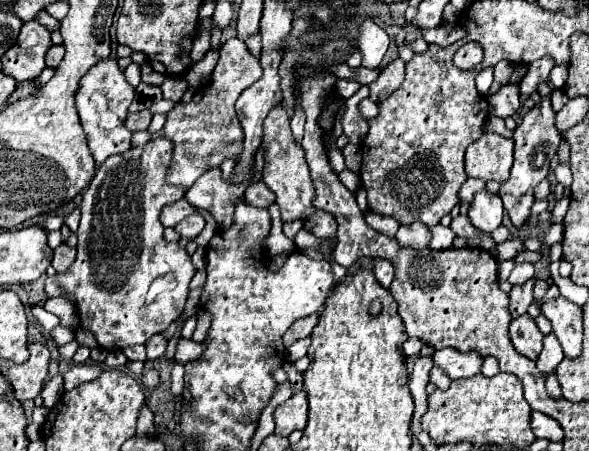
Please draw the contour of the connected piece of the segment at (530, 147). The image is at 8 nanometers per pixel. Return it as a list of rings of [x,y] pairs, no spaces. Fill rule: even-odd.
[[[542,97],[538,105],[534,105],[534,109],[530,109],[522,123],[516,127],[512,139],[514,139],[514,165],[510,169],[510,177],[508,181],[504,181],[500,185],[498,195],[504,201],[504,209],[510,215],[510,221],[514,225],[514,229],[522,229],[522,225],[528,221],[530,217],[530,209],[534,205],[534,187],[546,179],[548,169],[550,169],[550,161],[560,145],[560,133],[554,127],[554,117],[556,113],[550,107],[550,97]]]

